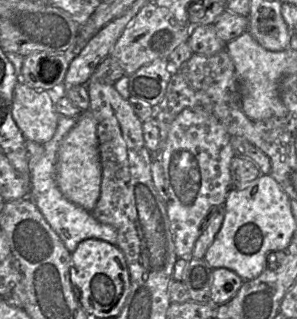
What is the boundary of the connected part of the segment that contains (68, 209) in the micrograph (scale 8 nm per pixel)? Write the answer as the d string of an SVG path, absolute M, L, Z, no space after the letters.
M79 116L58 118L57 129L50 141L43 144L44 152L39 158L32 158L29 155L29 172L31 190L29 198L37 205L46 221L59 235L66 248L73 253L77 245L88 238L105 240L111 244L117 244L117 231L109 225L94 218L91 212L69 201L60 191L56 178L56 159L59 145L69 130L76 125Z

